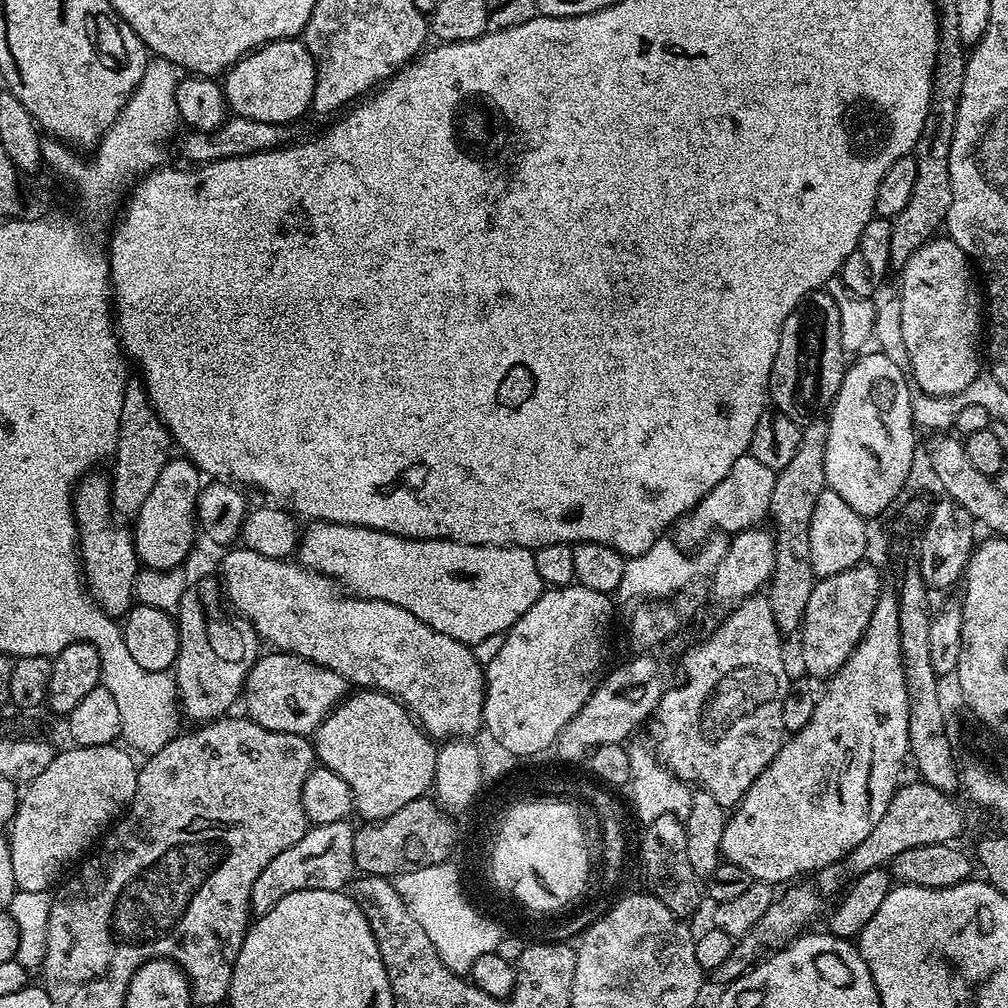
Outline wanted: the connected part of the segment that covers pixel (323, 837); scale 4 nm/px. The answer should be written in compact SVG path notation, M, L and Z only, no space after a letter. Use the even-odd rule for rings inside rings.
M348 820L312 824L306 835L290 850L282 850L262 874L258 874L258 882L252 887L251 911L256 914L269 912L286 894L294 894L307 888L321 888L335 892L347 889L356 872L356 828Z

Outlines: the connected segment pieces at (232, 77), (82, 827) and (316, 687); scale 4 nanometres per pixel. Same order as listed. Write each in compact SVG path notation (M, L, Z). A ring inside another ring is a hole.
M300 38L275 40L249 52L228 69L222 80L224 97L235 115L267 124L299 121L299 116L312 107L315 85L316 63Z
M103 744L97 748L72 746L69 752L57 751L54 762L50 762L50 766L46 766L46 770L42 770L42 774L38 774L38 778L31 780L23 789L16 814L12 818L8 841L17 889L49 891L65 875L64 867L72 863L75 865L93 847L97 837L131 804L136 793L138 764L131 760L133 757L123 747L116 747L112 744Z
M272 650L261 655L244 679L242 704L248 707L247 719L258 726L275 732L308 736L315 733L332 709L345 699L346 682L337 672L316 664L313 660L301 660L290 652Z

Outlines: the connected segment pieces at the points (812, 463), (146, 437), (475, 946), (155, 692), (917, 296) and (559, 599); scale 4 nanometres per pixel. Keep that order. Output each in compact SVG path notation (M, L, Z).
M817 418L803 425L798 450L794 450L794 458L790 458L790 463L781 472L776 473L774 494L768 507L770 520L776 523L776 553L772 577L766 585L766 595L770 602L770 610L774 614L774 622L784 634L792 631L795 633L803 625L806 602L810 602L814 573L810 562L808 526L818 494L826 491L824 459L827 433L827 419Z
M129 383L126 388L114 453L116 465L112 468L112 476L110 475L112 507L119 515L121 512L128 518L139 511L153 489L158 474L162 473L164 464L170 459L170 437L164 421L152 408L147 391L139 383L136 384Z
M452 862L435 864L428 871L419 868L402 872L395 877L394 883L398 894L402 894L402 902L408 907L408 913L416 919L418 926L422 926L422 930L426 930L430 942L434 942L434 950L438 950L449 970L471 973L474 962L478 962L482 954L496 951L502 935L501 925L495 921L485 922L464 903L456 872L452 871Z
M143 672L137 676L128 676L128 693L130 698L126 701L126 710L118 710L120 736L125 740L123 743L133 753L141 752L141 757L144 758L158 754L162 746L169 744L178 735L176 723L182 720L173 673Z
M951 238L940 239L929 240L911 256L898 285L911 379L919 391L936 396L958 394L982 368L976 361L976 347L982 344L982 292L976 289L970 257Z
M575 582L567 584L565 588L548 588L541 592L534 606L530 606L530 610L526 610L526 614L522 614L522 618L518 618L518 622L514 622L514 626L503 633L496 653L492 655L491 662L484 668L484 722L482 728L489 737L498 736L499 741L507 744L508 748L515 749L519 756L524 758L531 750L548 744L552 740L552 735L558 734L566 722L572 718L572 712L575 712L576 708L582 708L590 698L590 694L596 689L598 683L596 672L605 671L604 651L608 648L608 631L612 628L612 599L609 593L590 590L590 586L582 586Z

